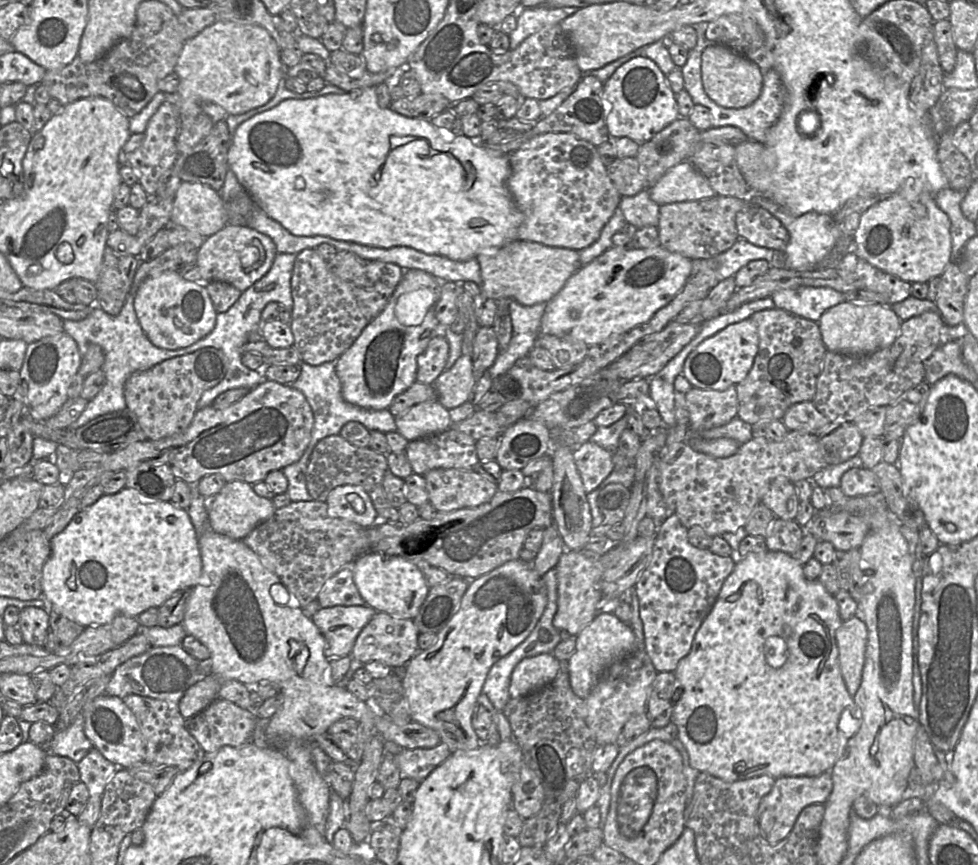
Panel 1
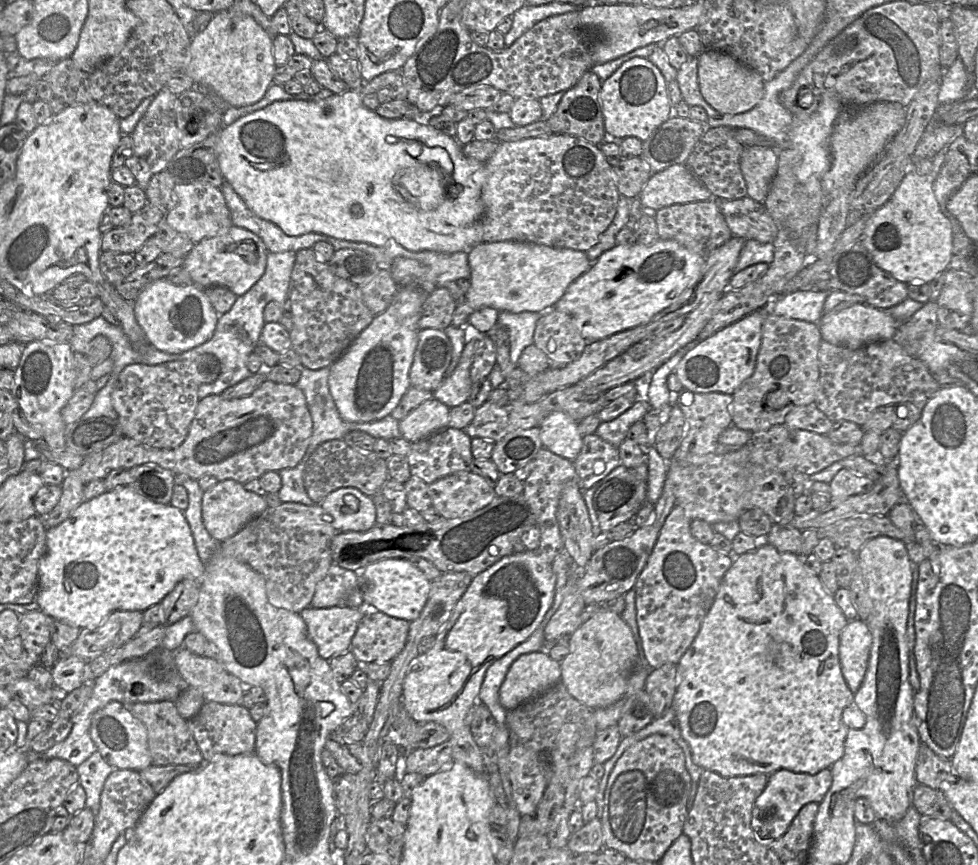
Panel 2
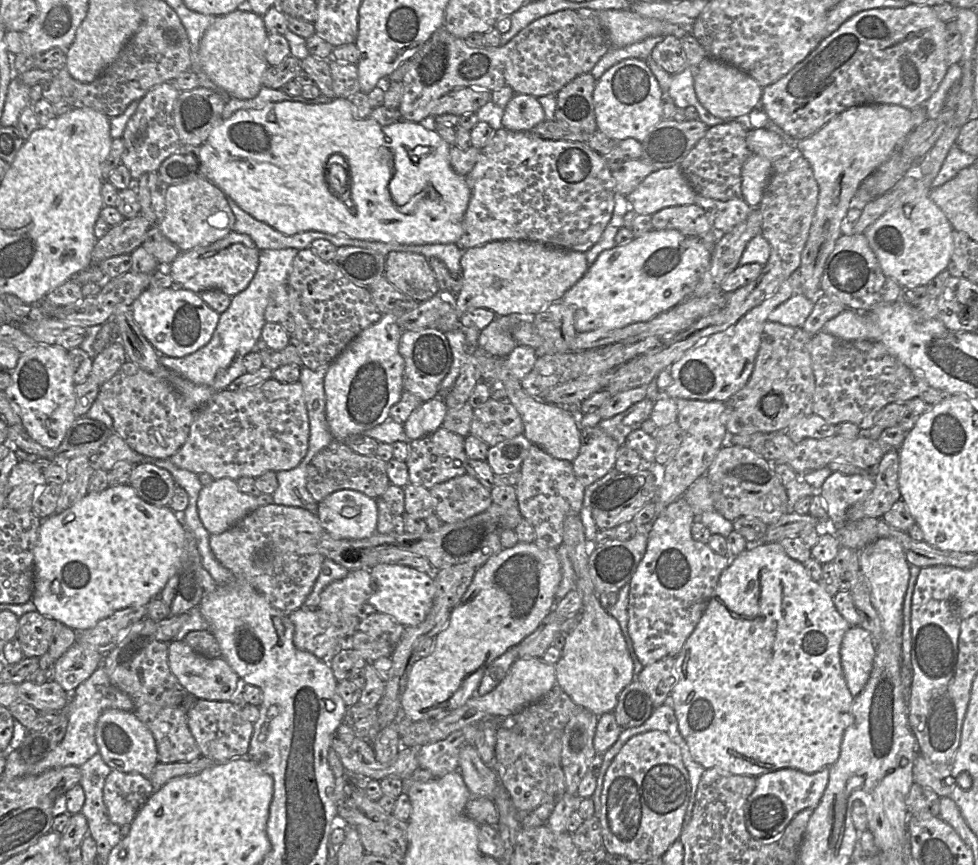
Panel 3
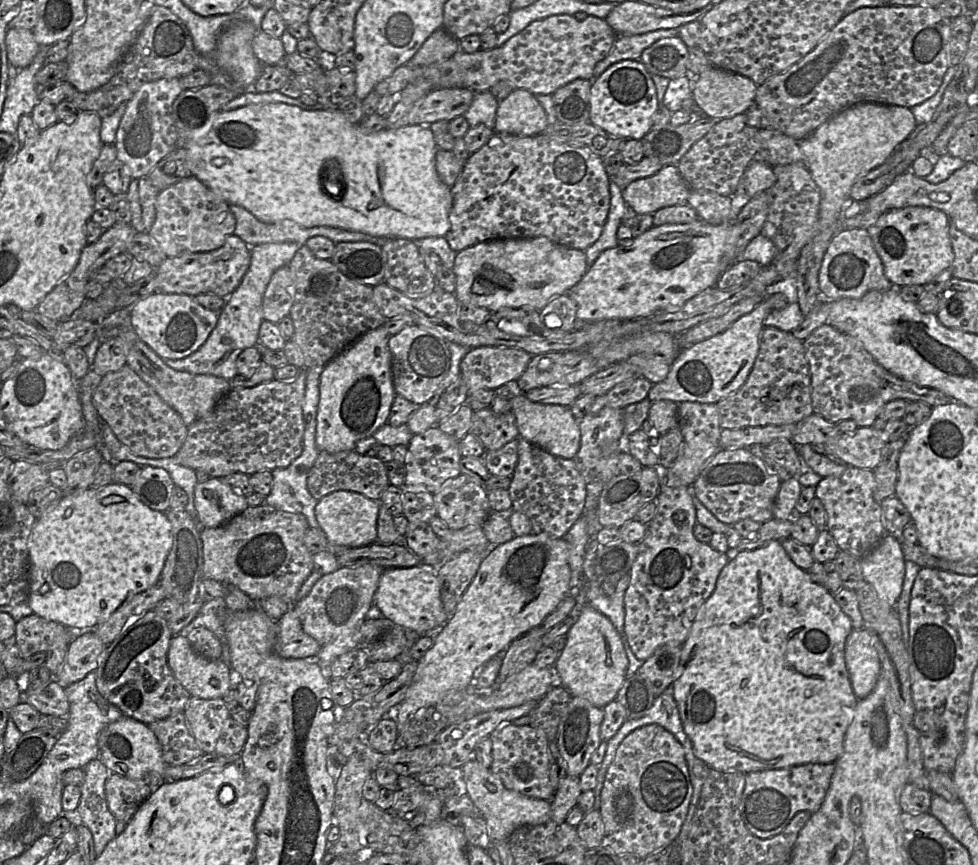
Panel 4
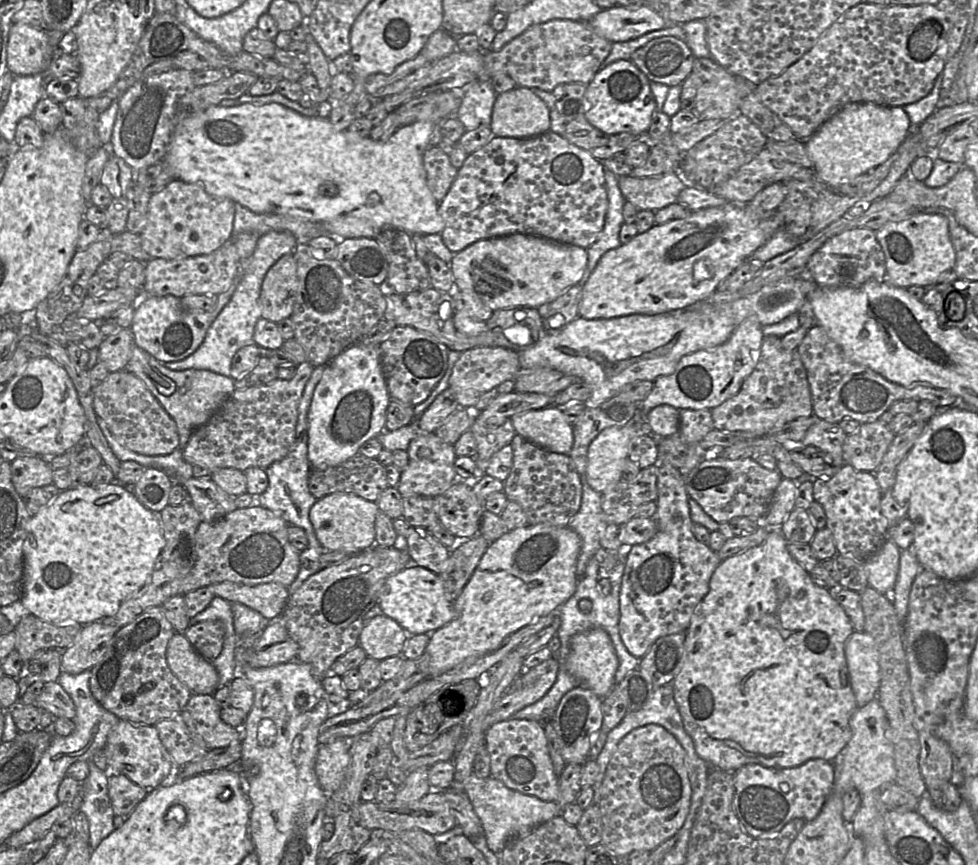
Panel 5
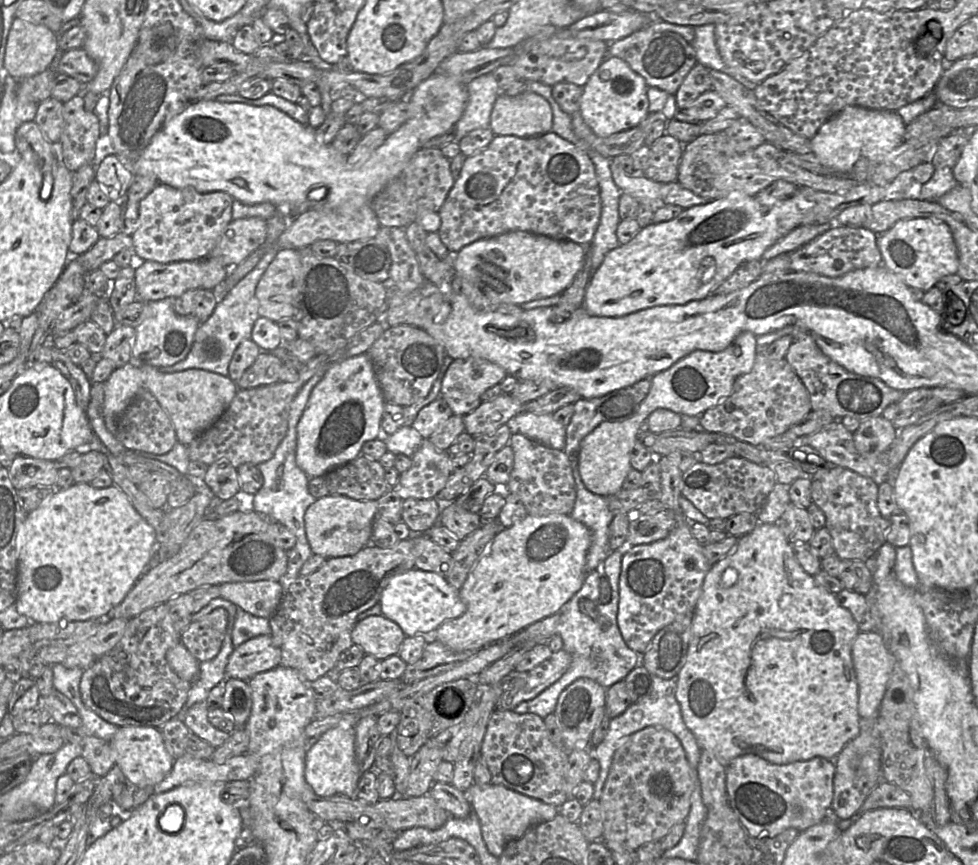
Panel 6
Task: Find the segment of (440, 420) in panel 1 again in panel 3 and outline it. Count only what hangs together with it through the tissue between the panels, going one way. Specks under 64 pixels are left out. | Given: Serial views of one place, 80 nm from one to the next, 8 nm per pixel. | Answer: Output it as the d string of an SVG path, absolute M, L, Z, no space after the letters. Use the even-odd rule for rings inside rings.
M442 398L423 402L403 423L407 437L412 441L435 432L442 427L447 411Z

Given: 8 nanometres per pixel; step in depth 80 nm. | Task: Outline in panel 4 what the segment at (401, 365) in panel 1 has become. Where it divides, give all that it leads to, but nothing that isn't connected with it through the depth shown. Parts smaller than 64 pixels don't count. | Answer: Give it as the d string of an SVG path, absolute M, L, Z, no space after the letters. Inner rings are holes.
M384 326L369 330L325 366L320 376L315 434L315 443L320 452L352 451L359 440L371 437L377 429L387 423L396 396L392 380L392 357L388 347L389 338Z

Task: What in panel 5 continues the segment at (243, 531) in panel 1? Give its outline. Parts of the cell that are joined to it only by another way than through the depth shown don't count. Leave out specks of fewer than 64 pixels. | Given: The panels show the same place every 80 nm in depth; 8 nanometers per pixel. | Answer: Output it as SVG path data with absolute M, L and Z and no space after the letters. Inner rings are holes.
M210 477L190 478L181 484L189 494L189 501L204 522L213 522L237 509L234 497L223 491Z

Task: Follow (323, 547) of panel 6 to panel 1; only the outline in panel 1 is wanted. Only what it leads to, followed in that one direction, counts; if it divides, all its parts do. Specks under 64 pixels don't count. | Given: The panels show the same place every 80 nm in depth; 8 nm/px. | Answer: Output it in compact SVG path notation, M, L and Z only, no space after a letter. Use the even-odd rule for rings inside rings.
M359 486L335 487L325 503L328 515L332 518L347 520L363 528L370 528L380 521L370 496Z

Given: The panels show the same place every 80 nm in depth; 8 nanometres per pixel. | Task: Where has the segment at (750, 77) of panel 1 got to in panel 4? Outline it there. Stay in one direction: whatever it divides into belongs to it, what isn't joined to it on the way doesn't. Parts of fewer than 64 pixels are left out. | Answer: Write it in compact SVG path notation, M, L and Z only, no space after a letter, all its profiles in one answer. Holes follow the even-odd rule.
M709 66L693 77L693 98L705 116L728 119L755 105L758 85L746 76Z

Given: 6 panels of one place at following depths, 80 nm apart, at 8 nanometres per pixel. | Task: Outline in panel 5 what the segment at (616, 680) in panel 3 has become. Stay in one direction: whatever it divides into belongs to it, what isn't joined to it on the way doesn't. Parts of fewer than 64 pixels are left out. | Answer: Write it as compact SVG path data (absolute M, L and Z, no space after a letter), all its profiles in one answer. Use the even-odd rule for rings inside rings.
M595 628L571 638L567 670L580 685L592 690L600 698L606 697L616 686L618 657L609 634Z

